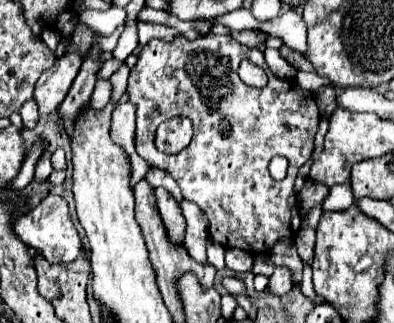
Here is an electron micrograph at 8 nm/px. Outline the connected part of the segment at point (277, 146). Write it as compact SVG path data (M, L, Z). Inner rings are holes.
M177 35L171 43L161 41L161 39L151 39L151 41L141 49L139 59L137 59L137 63L135 63L135 67L131 69L131 75L129 75L127 95L129 95L127 101L137 107L137 131L135 131L135 149L137 149L137 153L149 163L149 167L165 169L167 173L171 173L173 179L179 183L183 197L185 197L187 201L193 201L193 203L197 203L197 205L201 207L201 211L203 211L203 213L207 215L207 219L209 219L209 237L211 237L215 243L219 243L219 245L223 245L223 247L239 247L239 249L249 251L249 253L269 253L269 249L271 249L279 239L295 237L295 235L297 235L299 225L301 225L301 213L299 213L299 207L297 207L297 197L295 197L295 193L293 193L293 183L295 183L295 177L297 177L299 167L305 165L305 163L311 159L311 155L313 155L313 139L315 139L315 133L317 133L319 121L321 121L319 107L317 107L317 103L315 103L313 93L309 95L309 93L303 91L299 85L295 87L291 81L283 81L283 79L275 77L275 75L269 71L269 65L265 63L265 57L263 57L263 53L261 53L259 49L249 49L249 47L237 43L231 35L205 35L205 37L197 37L197 39L193 39L193 41L185 39L183 35ZM243 59L249 59L251 63L259 65L259 67L267 73L269 83L267 83L265 87L259 87L259 89L257 89L257 87L249 87L249 85L245 85L245 83L239 79L237 69L239 69L239 63L241 63ZM179 115L185 115L185 117L191 119L191 123L193 123L193 141L191 141L191 145L185 147L179 155L163 155L163 153L159 153L159 151L155 149L155 145L153 145L155 129L157 129L163 121L167 121L167 119L171 119L171 117L179 117ZM275 155L283 155L283 157L287 157L287 161L289 161L287 179L283 179L283 181L275 181L275 179L269 175L269 169L267 169L267 167L269 167L269 161L271 161Z

